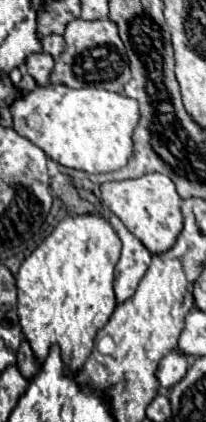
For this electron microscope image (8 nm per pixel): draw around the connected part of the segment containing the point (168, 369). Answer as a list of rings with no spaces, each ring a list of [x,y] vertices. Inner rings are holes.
[[[171,351],[169,355],[165,355],[165,357],[159,361],[159,367],[157,367],[159,387],[169,389],[169,387],[173,387],[175,383],[179,383],[179,381],[185,377],[187,367],[189,367],[187,357],[181,355],[179,351]]]

